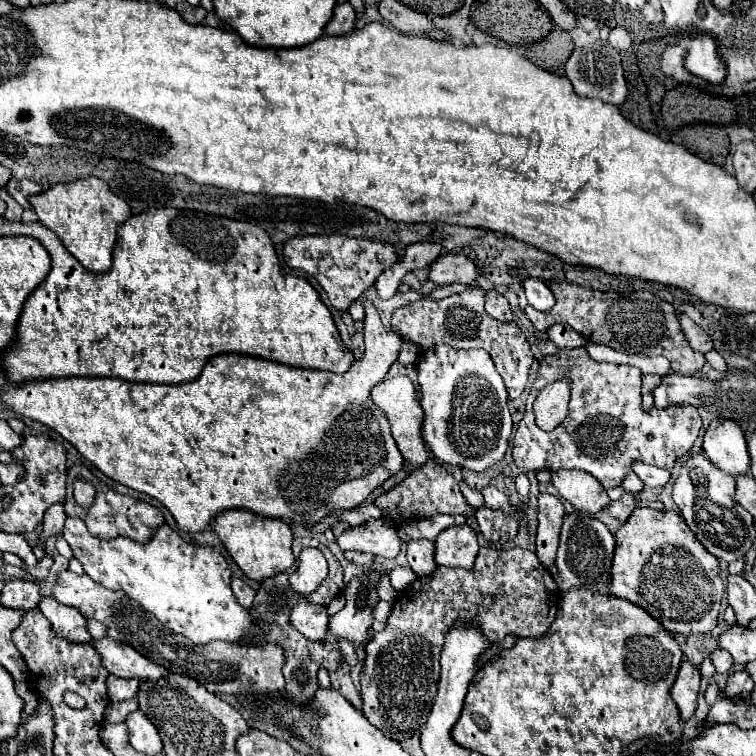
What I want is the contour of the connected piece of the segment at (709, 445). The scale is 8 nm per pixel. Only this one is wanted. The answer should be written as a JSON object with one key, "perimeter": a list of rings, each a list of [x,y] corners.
{"perimeter":[[[714,419],[704,435],[704,453],[720,471],[728,475],[748,475],[750,457],[740,425],[730,419]]]}

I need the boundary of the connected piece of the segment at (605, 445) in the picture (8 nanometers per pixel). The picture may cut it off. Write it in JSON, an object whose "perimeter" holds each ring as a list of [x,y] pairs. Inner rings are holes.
{"perimeter":[[[584,347],[558,351],[552,357],[544,357],[526,401],[526,413],[514,433],[512,453],[516,465],[528,471],[582,469],[592,473],[604,485],[604,489],[620,487],[622,479],[632,471],[634,461],[672,471],[676,461],[692,449],[698,437],[698,431],[702,427],[700,413],[696,407],[648,409],[648,413],[644,413],[640,377],[642,373],[636,367],[592,361]],[[566,371],[572,379],[568,415],[560,427],[550,433],[542,433],[536,425],[532,403],[542,387],[556,381]]]}

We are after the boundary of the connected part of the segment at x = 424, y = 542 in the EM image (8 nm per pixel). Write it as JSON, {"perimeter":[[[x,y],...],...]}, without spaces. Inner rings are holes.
{"perimeter":[[[420,539],[418,543],[408,543],[408,563],[418,577],[434,573],[436,569],[434,543],[428,539]]]}

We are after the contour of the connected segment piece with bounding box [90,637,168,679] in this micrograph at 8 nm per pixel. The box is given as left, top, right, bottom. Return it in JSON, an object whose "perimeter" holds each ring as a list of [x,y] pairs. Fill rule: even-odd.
{"perimeter":[[[110,637],[94,639],[90,645],[96,649],[96,653],[100,653],[102,665],[108,669],[108,673],[112,673],[116,677],[158,679],[168,673],[168,669],[152,663],[150,659],[140,655],[136,649],[132,649],[130,645],[114,641]]]}

